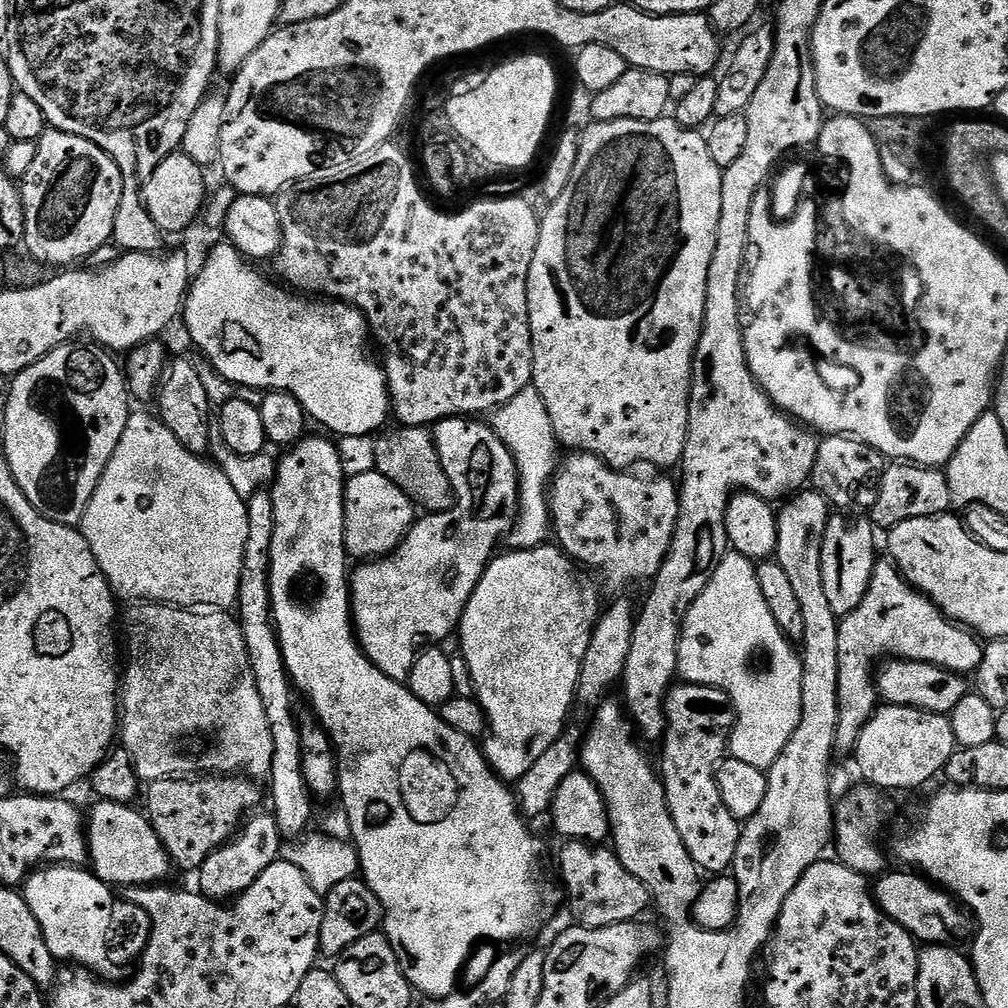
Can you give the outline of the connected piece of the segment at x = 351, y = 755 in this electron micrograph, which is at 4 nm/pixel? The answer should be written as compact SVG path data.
M305 437L296 445L293 445L277 463L276 479L271 485L270 491L272 494L272 501L274 502L274 542L272 543L272 561L270 562L270 598L272 599L272 620L276 623L276 633L280 639L280 649L282 650L282 658L286 662L286 670L288 677L291 678L295 691L300 692L306 699L312 703L312 708L315 719L318 721L321 728L328 734L328 739L331 740L336 758L336 774L338 777L338 800L339 803L346 810L346 814L350 818L350 830L352 831L352 840L354 841L357 854L360 856L360 869L362 879L370 886L370 890L374 890L374 894L378 894L378 902L382 902L384 907L384 923L382 931L387 936L390 946L394 950L394 954L398 958L398 962L404 971L404 977L408 979L409 984L417 993L425 992L428 996L436 996L435 998L443 998L452 995L457 991L458 984L456 984L456 975L460 972L460 967L468 960L468 955L472 952L472 947L475 946L479 940L524 940L540 923L544 920L544 896L540 892L540 848L536 845L536 840L532 837L532 832L527 828L525 817L522 815L520 806L516 802L515 791L505 781L497 776L495 770L488 765L488 759L483 754L481 745L477 743L473 737L466 734L458 734L458 730L454 730L450 726L446 726L446 722L442 722L439 711L431 708L429 704L423 704L418 698L414 698L414 694L399 680L391 680L386 678L386 674L382 674L382 670L378 670L378 666L374 666L369 662L363 650L360 648L360 641L356 639L354 631L354 621L352 619L352 598L350 595L350 557L344 551L344 494L346 486L346 475L343 468L343 462L340 456L339 447L324 438L311 438Z

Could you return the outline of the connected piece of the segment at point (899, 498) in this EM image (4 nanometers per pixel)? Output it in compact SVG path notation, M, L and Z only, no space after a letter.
M889 463L882 474L878 498L871 501L871 508L870 519L880 530L891 530L902 522L910 522L910 518L943 516L952 508L948 473L940 468L923 468L920 464Z

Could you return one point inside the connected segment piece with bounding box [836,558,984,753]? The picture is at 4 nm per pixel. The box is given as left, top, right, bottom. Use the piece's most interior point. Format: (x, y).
(895, 620)

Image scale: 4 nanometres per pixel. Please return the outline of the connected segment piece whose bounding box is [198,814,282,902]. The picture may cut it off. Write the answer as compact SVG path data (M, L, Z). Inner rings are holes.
M275 815L247 817L246 823L237 831L236 835L210 854L206 862L198 869L200 876L199 891L212 900L231 902L240 896L247 888L254 886L262 875L262 870L270 866L274 861L281 859L282 837L280 827ZM248 824L248 825L247 825Z

